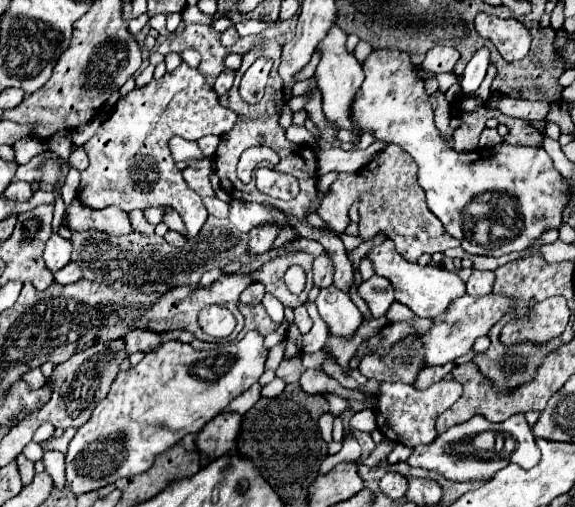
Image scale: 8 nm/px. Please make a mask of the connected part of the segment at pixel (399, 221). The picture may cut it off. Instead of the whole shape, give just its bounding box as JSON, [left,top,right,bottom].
[318,145,460,261]

